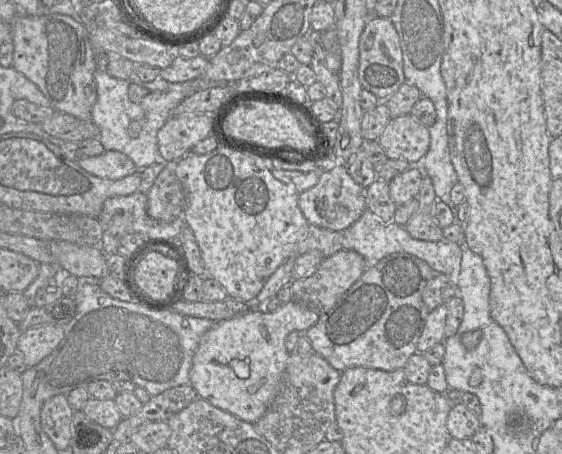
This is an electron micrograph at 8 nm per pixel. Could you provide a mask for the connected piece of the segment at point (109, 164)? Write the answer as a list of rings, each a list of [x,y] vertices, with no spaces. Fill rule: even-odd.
[[[105,151],[99,156],[84,157],[78,165],[87,173],[108,180],[120,180],[138,170],[131,159],[118,151]]]

